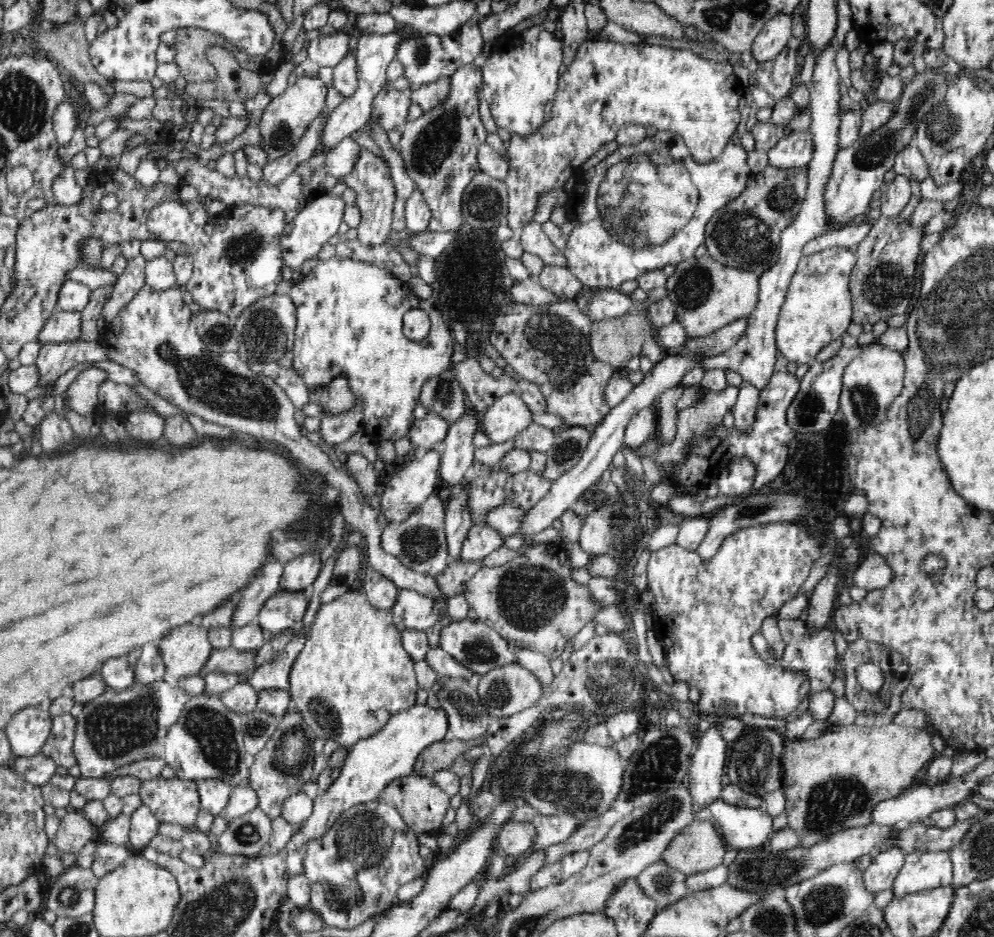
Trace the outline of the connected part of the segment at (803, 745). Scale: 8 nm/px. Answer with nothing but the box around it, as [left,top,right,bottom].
[781,723,934,847]

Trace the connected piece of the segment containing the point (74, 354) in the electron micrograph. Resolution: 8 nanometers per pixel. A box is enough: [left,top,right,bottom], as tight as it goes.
[35,337,106,391]

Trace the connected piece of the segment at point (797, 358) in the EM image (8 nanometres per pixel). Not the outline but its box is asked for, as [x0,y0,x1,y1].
[776,246,857,365]

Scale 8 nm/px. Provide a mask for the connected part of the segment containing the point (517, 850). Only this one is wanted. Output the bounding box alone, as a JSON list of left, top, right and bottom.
[497,820,534,861]

